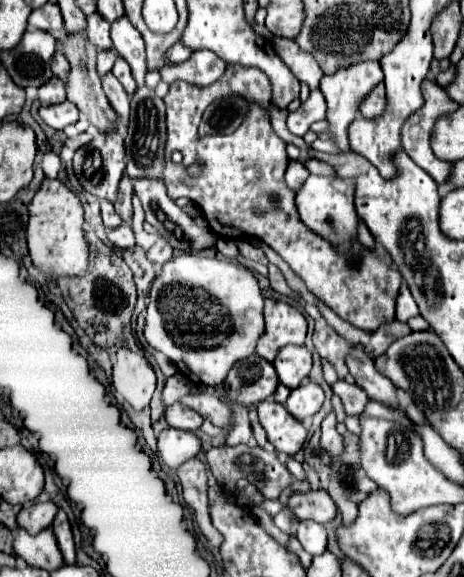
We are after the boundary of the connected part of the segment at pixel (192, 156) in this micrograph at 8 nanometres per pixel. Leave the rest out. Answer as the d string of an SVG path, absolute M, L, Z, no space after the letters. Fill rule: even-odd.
M230 64L226 74L206 88L198 88L188 82L170 84L168 94L164 96L168 126L164 182L168 196L172 200L186 196L196 202L212 232L220 238L242 240L252 236L266 242L342 320L360 330L374 332L382 324L394 322L394 306L402 284L402 274L398 274L398 270L392 266L392 258L384 248L364 248L360 242L354 246L354 256L358 256L356 268L350 258L342 258L342 254L338 254L330 242L318 238L318 234L310 232L306 224L300 222L294 192L284 182L284 172L288 166L286 144L274 134L268 116L270 94L270 80L262 70L244 68L238 64ZM234 94L248 100L248 114L242 126L224 136L198 136L198 124L208 104ZM174 150L184 154L180 164L170 160ZM192 162L204 164L202 176L190 178L186 174L186 168Z

